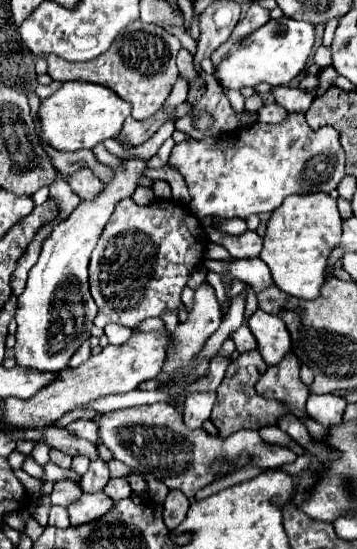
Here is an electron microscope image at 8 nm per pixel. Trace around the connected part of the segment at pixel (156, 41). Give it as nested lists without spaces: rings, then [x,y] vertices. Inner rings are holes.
[[[141,21],[131,23],[97,59],[91,59],[89,63],[69,63],[57,55],[49,55],[49,75],[53,81],[67,83],[67,81],[89,81],[99,83],[103,87],[113,89],[121,99],[131,103],[131,115],[133,119],[147,119],[149,115],[155,115],[163,101],[169,97],[171,87],[175,85],[179,73],[175,65],[177,57],[177,43],[179,39],[169,35],[157,25],[147,25]]]

